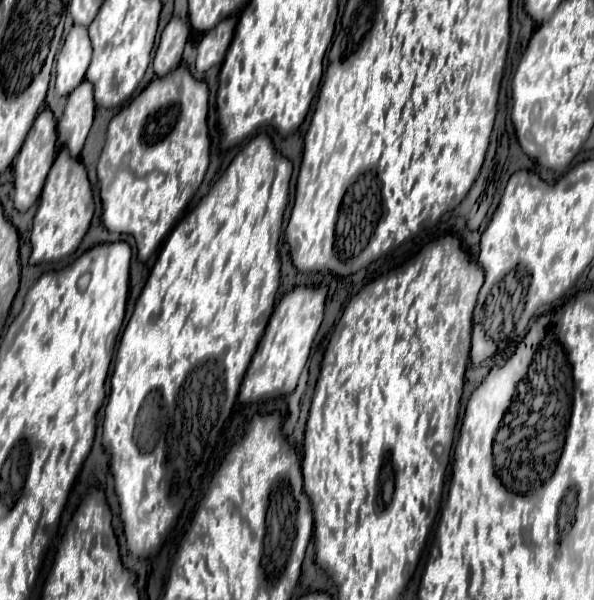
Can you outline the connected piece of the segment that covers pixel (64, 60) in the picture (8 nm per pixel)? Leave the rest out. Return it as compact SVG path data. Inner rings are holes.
M73 25L55 61L57 95L69 95L83 79L91 61L91 43L85 25Z

